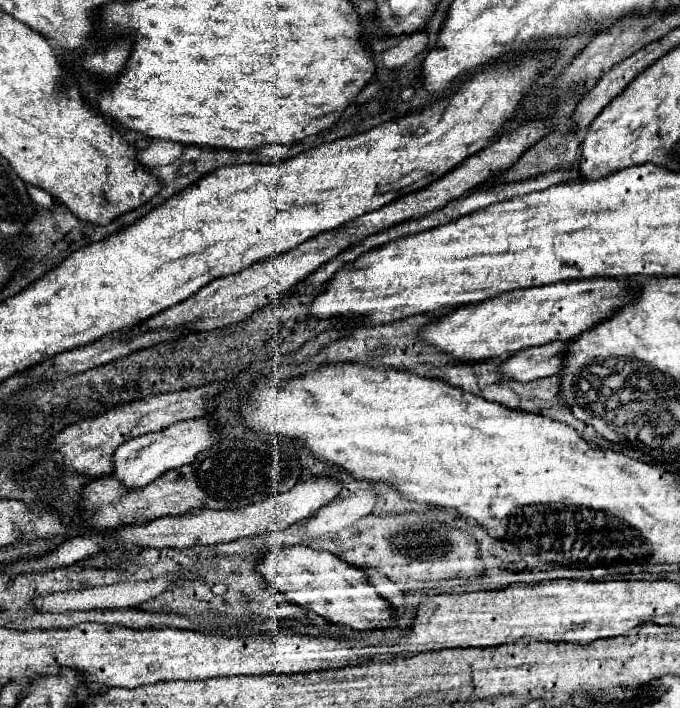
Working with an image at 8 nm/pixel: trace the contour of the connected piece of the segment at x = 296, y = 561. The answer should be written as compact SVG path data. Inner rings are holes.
M309 546L271 548L257 560L257 572L281 590L289 602L305 606L335 624L345 624L353 630L389 626L387 620L391 618L391 606L387 600L373 590L359 568L347 566L347 562L331 552L313 550Z

